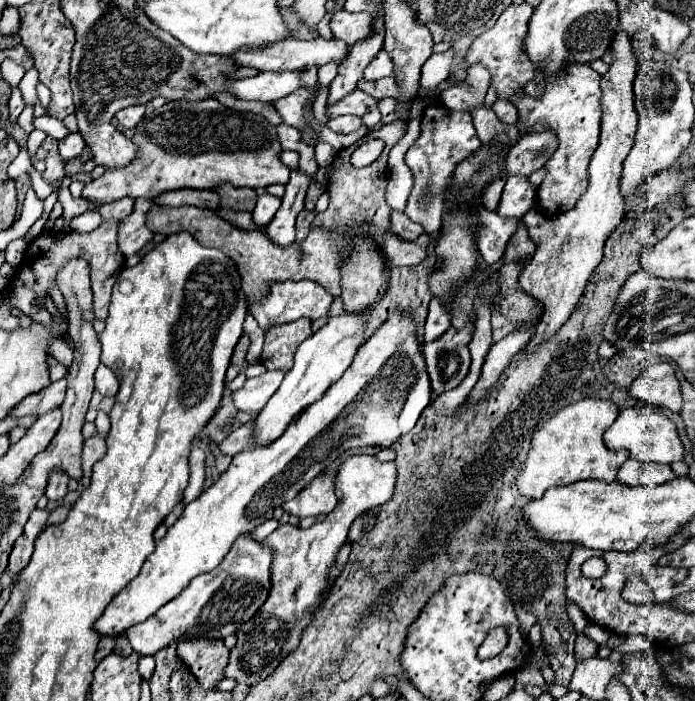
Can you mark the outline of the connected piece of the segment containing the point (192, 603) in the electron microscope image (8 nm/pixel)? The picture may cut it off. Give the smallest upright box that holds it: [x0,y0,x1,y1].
[128,533,272,655]

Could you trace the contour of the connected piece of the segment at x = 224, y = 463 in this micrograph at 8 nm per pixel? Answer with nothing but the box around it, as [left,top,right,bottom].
[210,443,232,474]

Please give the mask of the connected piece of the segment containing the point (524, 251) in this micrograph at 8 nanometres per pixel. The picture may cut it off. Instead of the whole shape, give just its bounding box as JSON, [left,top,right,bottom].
[504,219,536,261]

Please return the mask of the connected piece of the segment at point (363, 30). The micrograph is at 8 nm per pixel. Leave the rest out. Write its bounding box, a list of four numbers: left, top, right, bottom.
[330,9,372,45]

